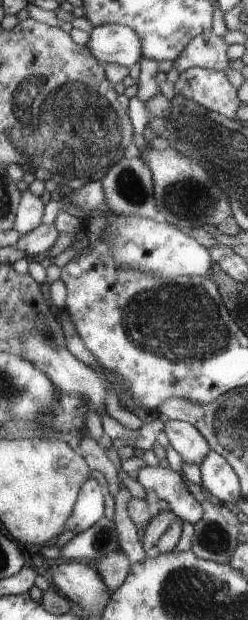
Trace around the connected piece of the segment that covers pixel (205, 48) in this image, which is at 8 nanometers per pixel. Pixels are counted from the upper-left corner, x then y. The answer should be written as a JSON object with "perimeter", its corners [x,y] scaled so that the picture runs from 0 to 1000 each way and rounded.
{"perimeter":[[[859,53],[815,55],[746,77],[746,82],[714,97],[702,97],[698,108],[718,116],[754,115],[782,106],[903,116],[927,100],[915,92],[923,74],[907,69],[899,60],[875,60]]]}

